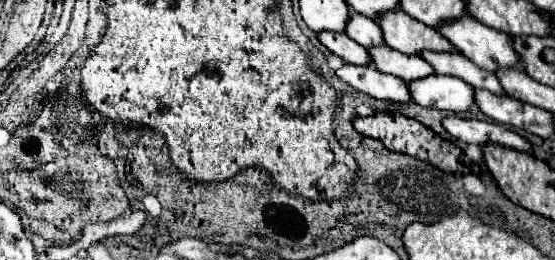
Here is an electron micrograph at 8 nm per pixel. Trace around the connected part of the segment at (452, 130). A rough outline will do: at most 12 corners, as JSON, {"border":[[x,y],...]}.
{"border":[[444,117],[442,127],[464,143],[498,143],[528,151],[518,133],[488,121]]}

